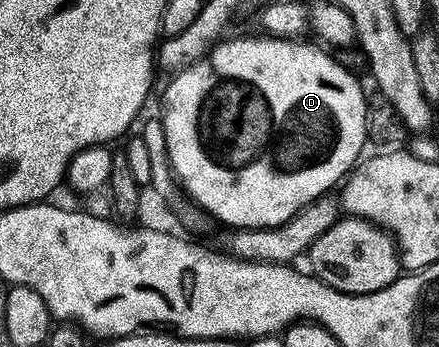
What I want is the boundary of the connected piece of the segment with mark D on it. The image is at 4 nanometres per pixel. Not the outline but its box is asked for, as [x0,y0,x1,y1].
[163,33,368,229]

